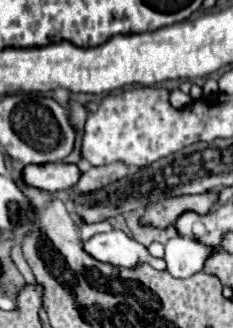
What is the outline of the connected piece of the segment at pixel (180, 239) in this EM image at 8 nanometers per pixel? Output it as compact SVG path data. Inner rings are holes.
M176 236L166 244L166 264L168 272L174 278L188 278L204 268L208 256L214 254L214 248L202 244L200 240L188 236Z

